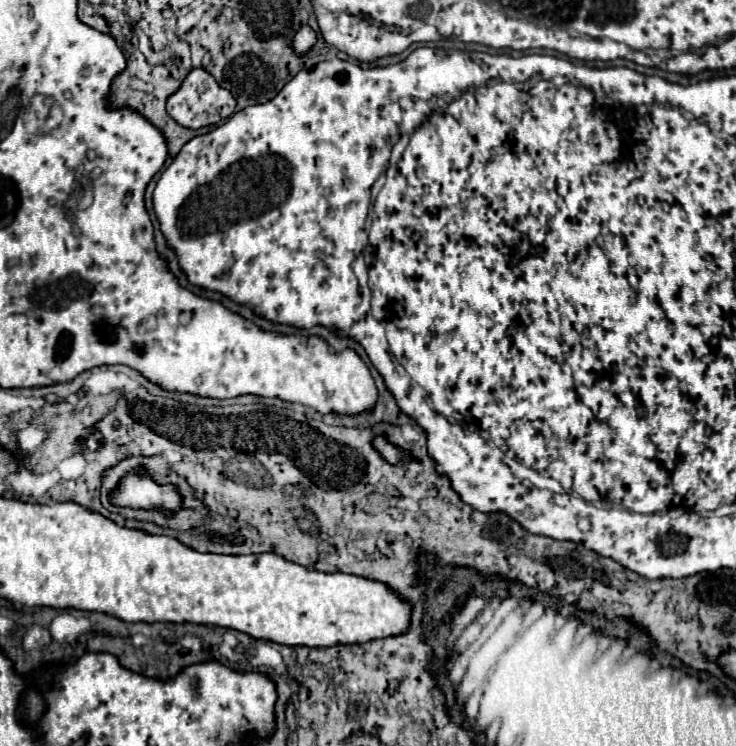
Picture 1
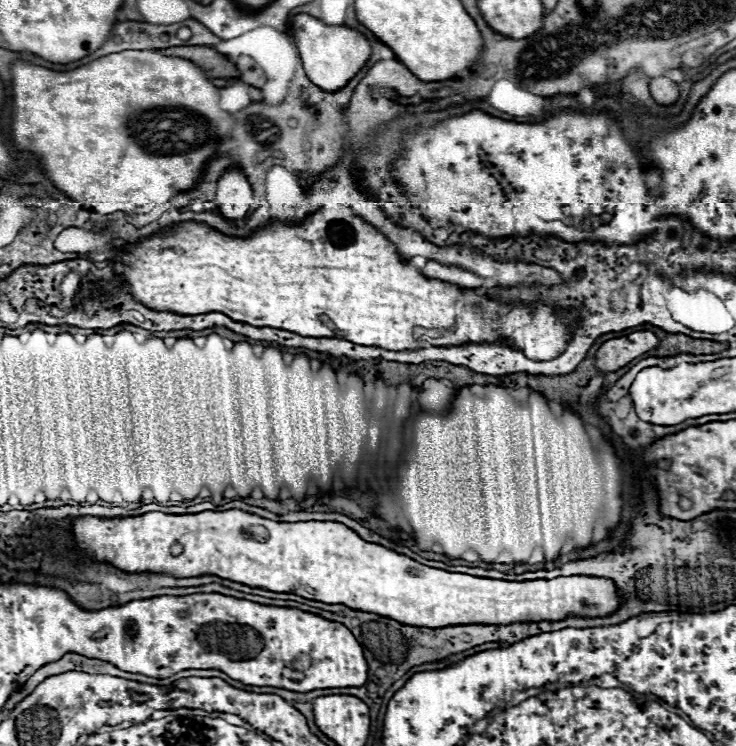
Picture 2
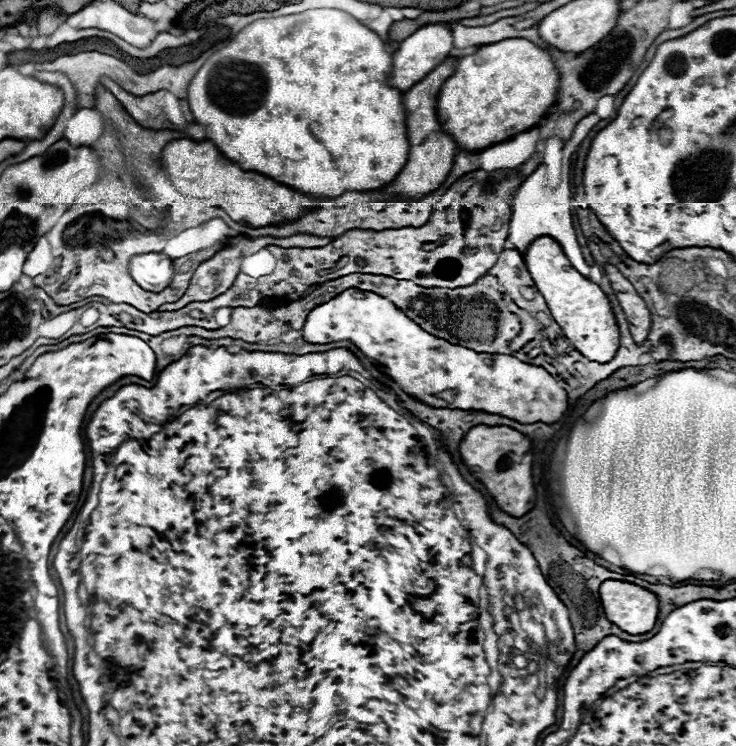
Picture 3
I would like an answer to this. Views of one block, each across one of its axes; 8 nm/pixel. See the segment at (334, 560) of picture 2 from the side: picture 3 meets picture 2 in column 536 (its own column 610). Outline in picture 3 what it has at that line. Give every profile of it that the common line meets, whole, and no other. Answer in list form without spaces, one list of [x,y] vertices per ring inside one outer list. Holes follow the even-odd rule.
[[[604,580],[600,600],[612,624],[628,634],[646,634],[658,620],[658,596],[622,580]]]

